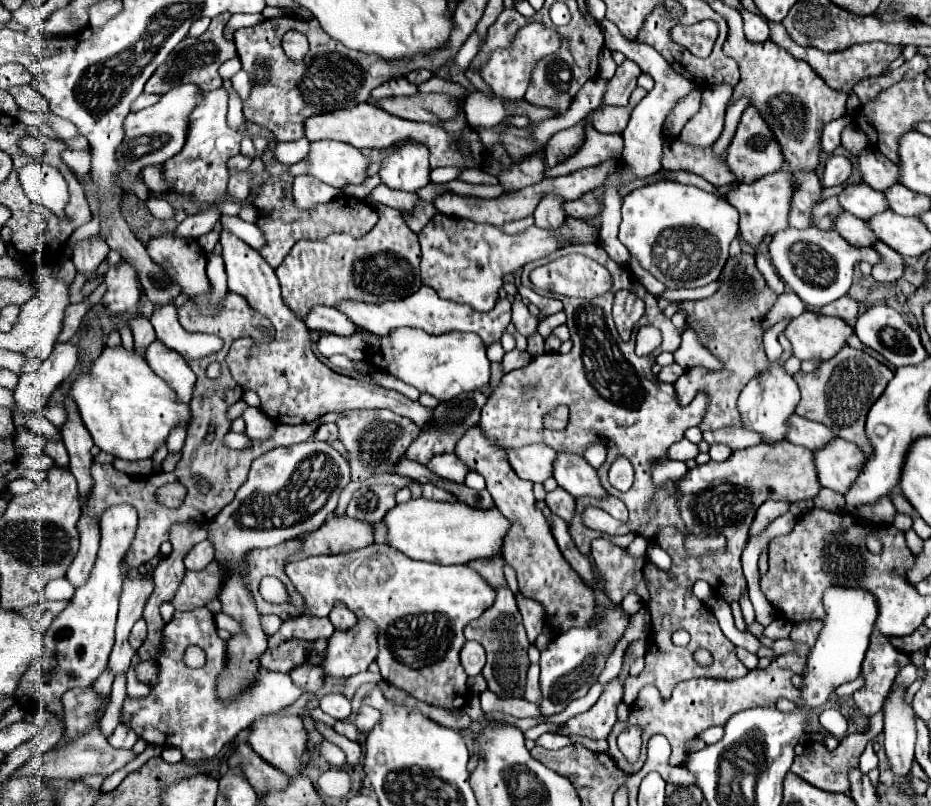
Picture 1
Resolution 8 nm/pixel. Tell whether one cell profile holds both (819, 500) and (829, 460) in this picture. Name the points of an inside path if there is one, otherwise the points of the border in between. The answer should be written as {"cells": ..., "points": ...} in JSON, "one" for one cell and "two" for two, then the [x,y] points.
{"cells":"two","points":[[821,488],[833,489],[834,491],[843,494]]}

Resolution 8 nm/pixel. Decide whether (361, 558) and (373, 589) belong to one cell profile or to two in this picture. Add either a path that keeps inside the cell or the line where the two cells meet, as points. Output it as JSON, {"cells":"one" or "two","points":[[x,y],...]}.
{"cells":"one","points":[[351,570],[353,581]]}

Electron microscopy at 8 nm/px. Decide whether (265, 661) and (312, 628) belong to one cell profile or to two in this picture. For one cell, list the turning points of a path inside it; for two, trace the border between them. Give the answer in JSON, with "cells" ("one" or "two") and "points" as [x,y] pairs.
{"cells":"two","points":[[268,648],[278,646],[281,642],[290,639],[303,639],[306,641],[327,640]]}

